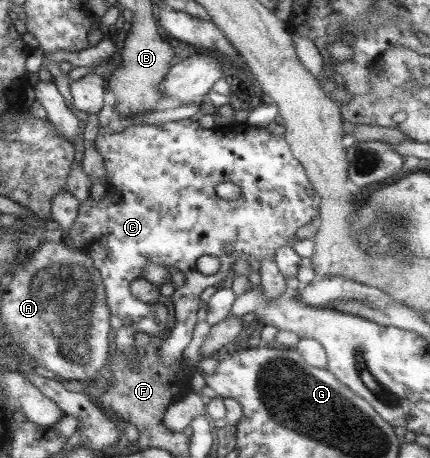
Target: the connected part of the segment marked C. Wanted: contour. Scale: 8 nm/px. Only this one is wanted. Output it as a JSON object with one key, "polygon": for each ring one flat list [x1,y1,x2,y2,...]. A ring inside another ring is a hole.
{"polygon":[[181,119,158,125,129,125,122,133,98,133,95,146,103,159,105,192,102,199,94,201,89,196,78,206,78,214,67,237,78,251,85,252,93,261,103,283,104,304,110,314,121,319,124,327,130,327,130,321,136,321,136,315,132,317,133,295,129,287,131,281,141,277,145,265,174,267,184,275,183,285,170,290,175,306,173,319,176,321,168,337,157,347,162,365,175,369,182,359,181,353,192,339,192,328,197,321,198,295,206,287,222,285,235,261,248,262,250,257,259,263,265,259,274,261,279,247,291,247,296,243,296,230,306,229,318,216,316,206,312,204,312,193,315,191,282,135,274,135,265,127,230,124,220,129,202,129,197,122],[223,181,230,181,240,189,236,199,223,201,214,192,214,187],[226,243,234,247,230,255,222,250],[200,255,217,257,219,270,212,275,198,272,195,263]]}

